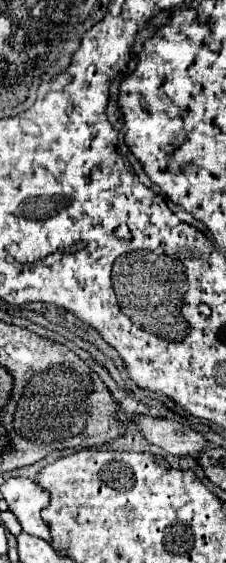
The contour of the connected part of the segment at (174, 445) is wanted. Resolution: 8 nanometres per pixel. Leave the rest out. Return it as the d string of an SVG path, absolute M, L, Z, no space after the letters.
M134 416L134 420L140 426L140 432L146 436L146 440L164 448L168 454L196 456L208 444L200 432L190 430L188 426L182 426L174 420L150 416Z

